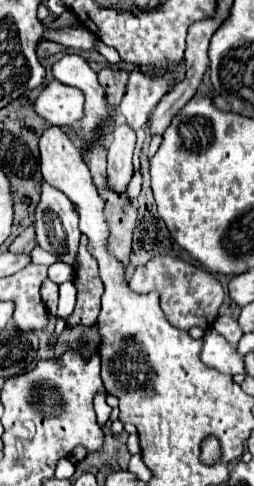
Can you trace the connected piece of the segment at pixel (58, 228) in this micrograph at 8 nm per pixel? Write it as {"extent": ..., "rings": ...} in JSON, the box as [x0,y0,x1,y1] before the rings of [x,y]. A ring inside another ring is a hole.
{"extent":[34,182,80,266],"rings":[[[42,182],[42,196],[34,212],[34,230],[38,246],[62,262],[74,266],[80,242],[78,216],[64,192]]]}

